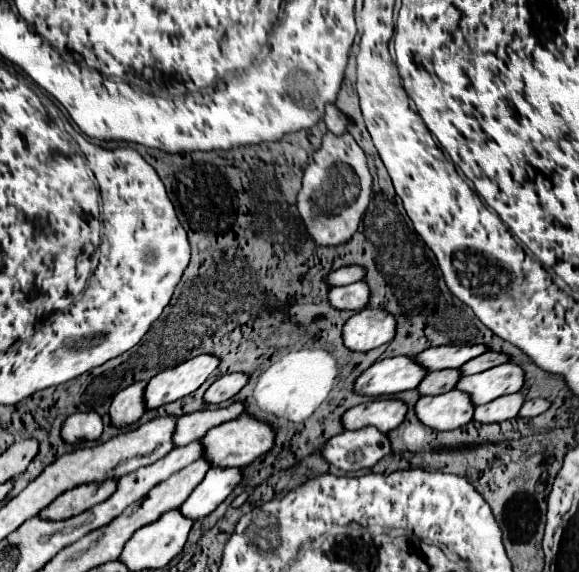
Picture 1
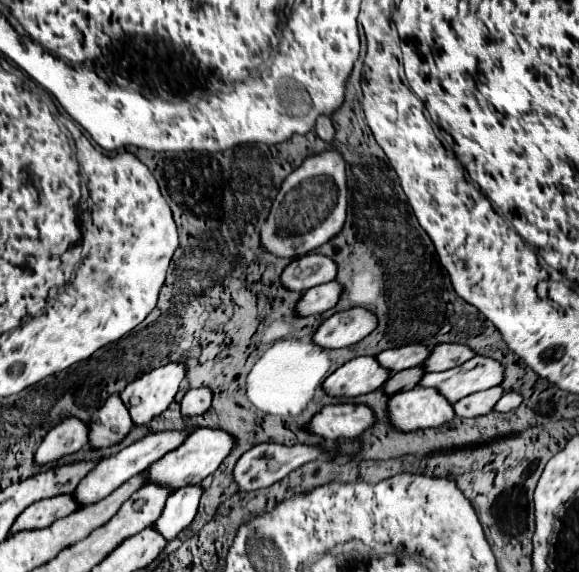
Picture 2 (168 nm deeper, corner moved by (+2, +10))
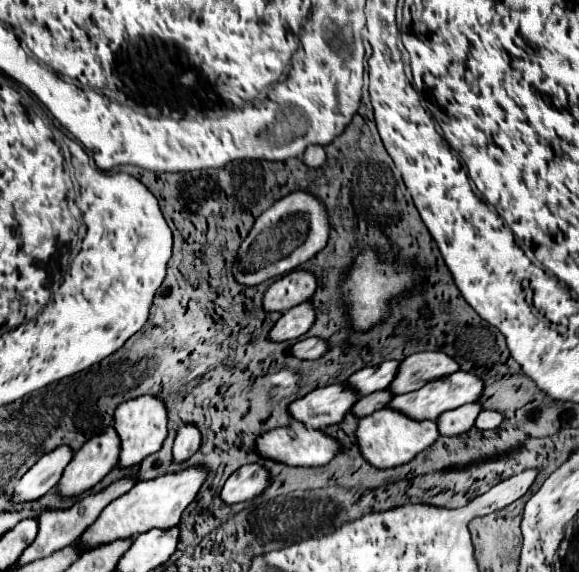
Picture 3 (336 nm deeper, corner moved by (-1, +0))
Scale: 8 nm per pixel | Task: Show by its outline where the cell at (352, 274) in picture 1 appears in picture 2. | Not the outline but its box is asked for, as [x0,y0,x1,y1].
[280,253,336,293]

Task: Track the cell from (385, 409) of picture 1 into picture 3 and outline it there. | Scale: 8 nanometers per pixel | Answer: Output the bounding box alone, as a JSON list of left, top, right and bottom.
[255,421,341,467]

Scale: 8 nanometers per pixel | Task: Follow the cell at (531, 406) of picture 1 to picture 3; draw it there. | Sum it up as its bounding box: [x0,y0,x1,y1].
[477,411,505,429]

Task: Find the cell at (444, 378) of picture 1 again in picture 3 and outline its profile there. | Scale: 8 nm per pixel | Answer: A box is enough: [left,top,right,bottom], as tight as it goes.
[351,389,395,417]

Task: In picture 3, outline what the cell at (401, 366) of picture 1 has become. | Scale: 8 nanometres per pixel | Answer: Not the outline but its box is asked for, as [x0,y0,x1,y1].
[289,383,361,429]

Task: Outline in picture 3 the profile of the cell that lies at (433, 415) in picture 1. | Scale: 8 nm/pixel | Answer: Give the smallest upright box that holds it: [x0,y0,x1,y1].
[357,407,441,469]

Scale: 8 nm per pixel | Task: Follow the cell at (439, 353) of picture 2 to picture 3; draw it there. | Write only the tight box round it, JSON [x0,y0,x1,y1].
[389,351,459,395]

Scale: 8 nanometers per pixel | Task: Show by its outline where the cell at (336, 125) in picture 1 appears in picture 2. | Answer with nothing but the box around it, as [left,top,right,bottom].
[314,117,334,143]

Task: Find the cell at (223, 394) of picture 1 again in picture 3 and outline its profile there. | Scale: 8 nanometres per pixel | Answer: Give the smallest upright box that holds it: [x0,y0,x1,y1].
[173,423,201,461]

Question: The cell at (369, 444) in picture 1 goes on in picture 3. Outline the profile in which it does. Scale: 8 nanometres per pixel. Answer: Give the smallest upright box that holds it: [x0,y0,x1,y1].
[221,463,269,503]

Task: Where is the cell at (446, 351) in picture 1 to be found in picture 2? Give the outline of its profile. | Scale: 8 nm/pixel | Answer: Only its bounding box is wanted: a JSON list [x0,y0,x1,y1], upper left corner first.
[376,345,430,373]

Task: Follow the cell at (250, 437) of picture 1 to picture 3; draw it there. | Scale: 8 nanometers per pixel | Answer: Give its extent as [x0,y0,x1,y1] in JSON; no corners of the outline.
[81,465,209,549]

